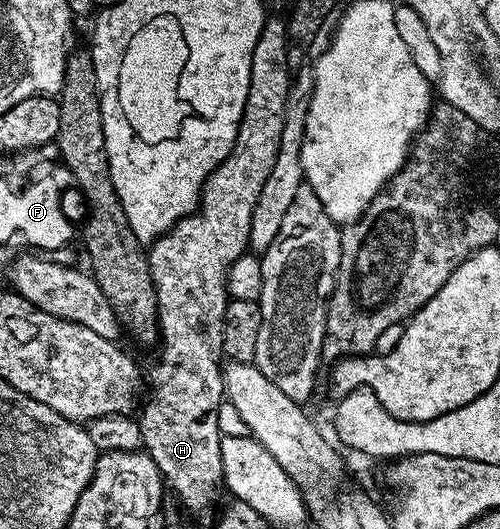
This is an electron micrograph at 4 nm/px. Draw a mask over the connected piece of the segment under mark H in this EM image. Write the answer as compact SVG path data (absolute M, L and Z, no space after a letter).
M264 20L263 30L257 39L257 47L253 47L253 63L249 71L249 95L245 99L245 111L237 131L235 146L229 151L229 155L220 163L213 172L207 176L206 183L203 184L203 191L199 194L199 207L195 212L187 217L181 218L162 237L150 242L147 262L153 275L153 283L157 293L157 307L159 308L159 336L161 346L163 345L163 361L159 361L151 369L151 393L155 398L147 401L143 405L143 414L137 417L140 435L142 437L142 448L151 456L153 463L157 463L159 474L163 476L164 482L175 491L176 495L188 505L195 513L203 513L215 501L215 496L219 493L219 485L224 484L223 464L221 463L221 447L219 446L221 434L218 429L218 407L225 401L225 390L223 385L223 368L219 363L219 357L224 356L223 351L223 316L227 306L229 296L227 291L227 273L233 267L234 261L238 257L248 252L251 239L250 227L253 223L253 207L257 207L257 195L261 195L261 187L265 187L265 179L269 179L269 171L273 171L273 163L277 159L277 147L281 147L281 131L284 130L286 121L286 101L289 99L293 88L293 78L291 79L291 57L287 54L289 50L289 38L287 35L286 20L271 21Z

